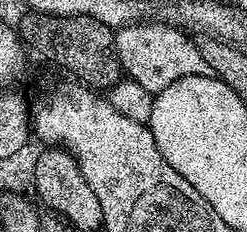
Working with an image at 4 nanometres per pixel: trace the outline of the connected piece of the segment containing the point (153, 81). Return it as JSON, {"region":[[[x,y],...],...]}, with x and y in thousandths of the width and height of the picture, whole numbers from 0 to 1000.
{"region":[[[555,108],[502,116],[466,138],[470,237],[486,254],[486,280],[506,328],[518,323],[583,392],[603,392],[603,414],[623,418],[656,384],[704,366],[737,332],[802,332],[846,319],[834,246],[818,246],[798,172],[765,159],[749,138],[660,108]]]}

